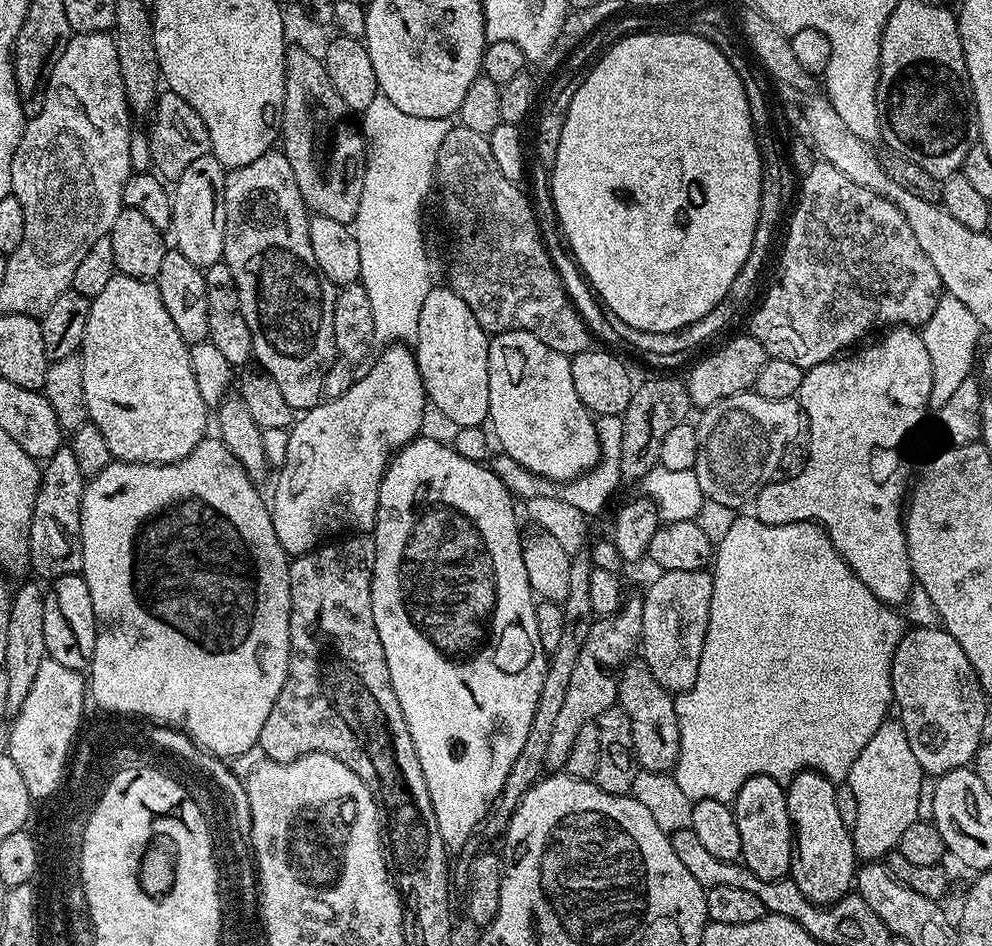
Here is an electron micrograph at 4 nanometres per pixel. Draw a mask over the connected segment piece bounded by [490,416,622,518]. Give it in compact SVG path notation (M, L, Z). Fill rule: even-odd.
M599 417L596 420L596 433L600 439L600 460L589 472L585 472L583 476L576 477L575 480L567 482L545 480L544 477L536 476L530 470L523 468L518 462L514 462L509 456L503 454L497 455L491 461L490 467L495 472L497 478L508 487L508 491L512 493L513 497L525 502L535 496L556 496L558 499L564 499L571 506L576 506L586 517L592 518L595 512L600 512L607 506L608 499L612 496L612 491L619 484L622 484L620 458L619 455L614 454L614 442L619 442L622 438L622 422L620 417Z

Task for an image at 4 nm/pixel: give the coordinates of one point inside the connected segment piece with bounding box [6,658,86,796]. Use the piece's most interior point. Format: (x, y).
(38, 740)

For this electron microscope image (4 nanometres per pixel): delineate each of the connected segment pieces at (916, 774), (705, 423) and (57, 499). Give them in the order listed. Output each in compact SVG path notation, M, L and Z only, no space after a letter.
M892 718L879 723L857 751L854 765L846 777L858 803L858 822L850 831L859 861L879 861L899 845L903 831L918 819L923 775L900 722Z
M755 390L739 392L730 398L722 398L709 408L699 413L700 421L695 421L694 427L698 434L698 458L695 474L698 486L702 486L705 500L720 502L735 510L740 510L744 503L755 497L758 489L769 478L777 475L776 467L792 440L792 435L802 428L802 413L800 401L796 398L762 398Z
M64 446L47 457L40 474L40 489L34 502L34 514L28 531L28 562L31 571L45 576L48 582L63 576L83 573L80 503L86 477L78 470L71 447Z

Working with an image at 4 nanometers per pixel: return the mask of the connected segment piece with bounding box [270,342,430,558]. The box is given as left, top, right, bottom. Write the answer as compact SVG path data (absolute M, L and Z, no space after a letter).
M397 342L389 344L383 349L384 352L380 356L380 360L373 359L371 361L372 369L368 373L361 375L350 386L350 390L346 390L346 394L342 394L342 398L334 398L333 400L324 400L316 405L315 408L309 408L303 413L304 416L293 423L288 437L290 438L290 450L286 450L286 462L278 470L280 476L276 480L276 489L270 495L270 511L272 513L272 521L274 522L274 534L278 534L278 542L282 546L282 550L288 553L289 557L295 558L311 552L325 539L327 532L340 532L336 534L368 534L375 529L376 511L378 510L378 490L382 486L382 478L388 465L392 462L392 457L396 455L400 449L405 448L410 441L417 439L421 435L420 427L424 424L424 407L429 407L430 401L424 395L424 383L420 377L420 371L416 365L415 351L407 343Z

